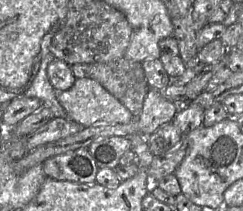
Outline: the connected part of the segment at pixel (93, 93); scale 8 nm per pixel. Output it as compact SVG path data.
M76 79L66 91L57 91L57 100L69 119L83 127L127 124L134 116L96 80Z

